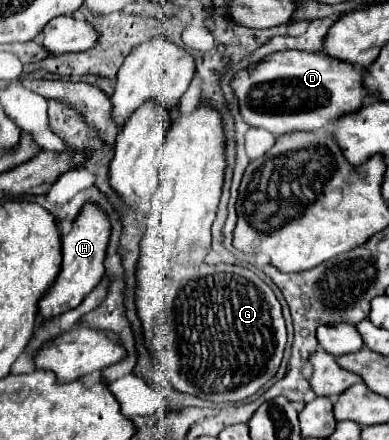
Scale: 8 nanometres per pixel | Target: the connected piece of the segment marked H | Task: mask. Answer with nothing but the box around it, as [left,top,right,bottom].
[39,201,111,321]

